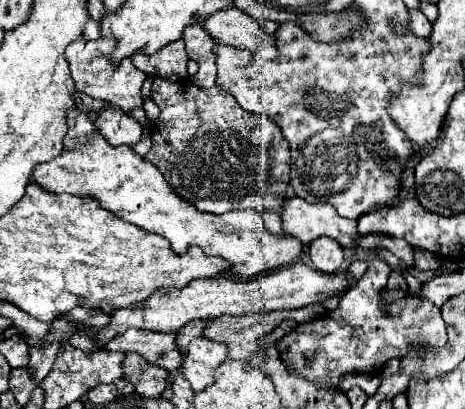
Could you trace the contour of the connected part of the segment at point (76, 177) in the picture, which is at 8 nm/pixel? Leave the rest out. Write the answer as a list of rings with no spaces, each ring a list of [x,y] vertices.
[[[90,135],[88,139],[76,139],[74,149],[64,149],[56,159],[52,159],[52,163],[42,163],[40,167],[36,167],[36,175],[32,175],[32,183],[46,189],[48,193],[70,193],[70,195],[78,195],[78,197],[92,197],[100,203],[102,209],[116,213],[120,219],[134,223],[134,225],[140,225],[142,229],[146,229],[150,233],[158,233],[158,235],[166,237],[170,241],[170,247],[174,253],[186,253],[188,247],[198,245],[200,249],[204,249],[204,253],[226,259],[232,265],[232,269],[228,273],[244,277],[244,279],[256,277],[264,271],[272,271],[272,269],[280,269],[284,265],[290,265],[302,253],[300,239],[296,239],[294,235],[288,235],[288,233],[272,235],[262,225],[258,211],[244,209],[244,211],[228,211],[222,215],[210,215],[210,213],[196,211],[190,203],[180,199],[170,189],[170,185],[166,183],[162,173],[150,161],[140,157],[128,145],[112,147],[100,135]]]

